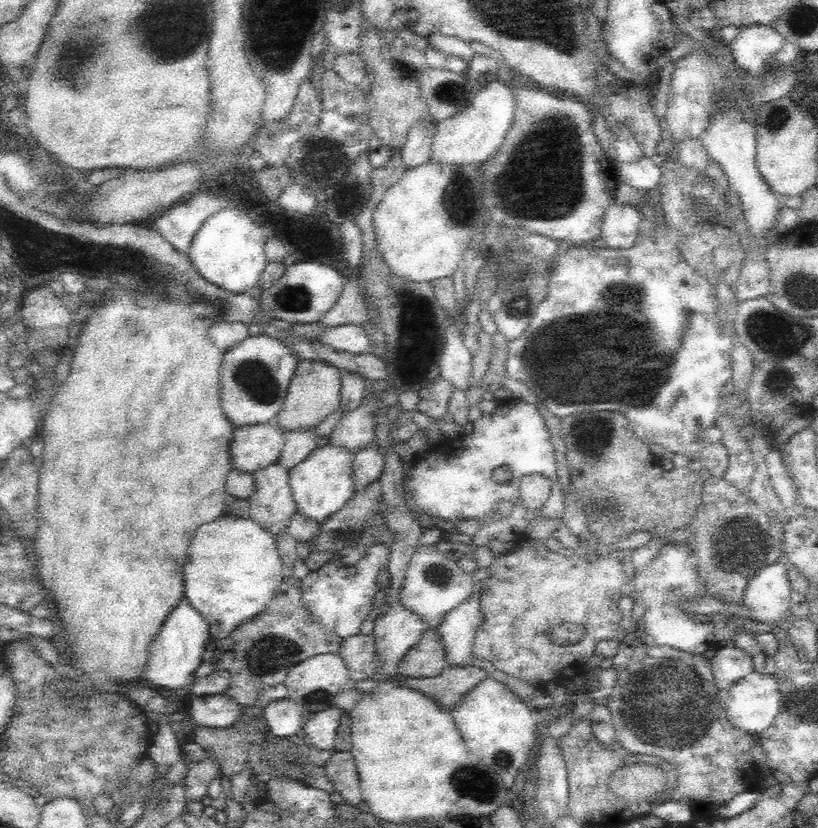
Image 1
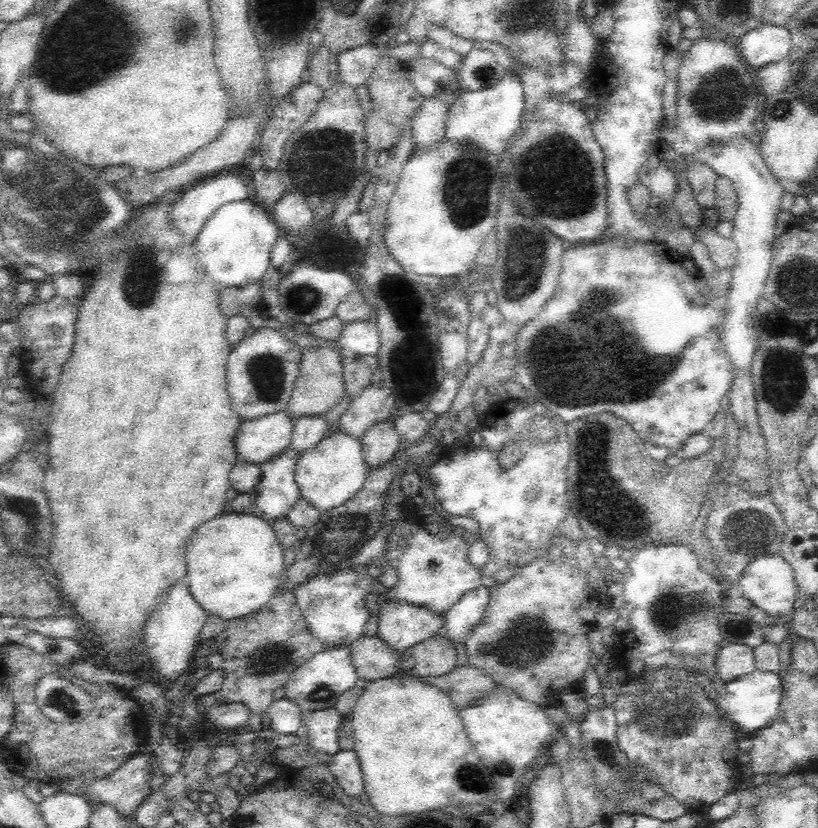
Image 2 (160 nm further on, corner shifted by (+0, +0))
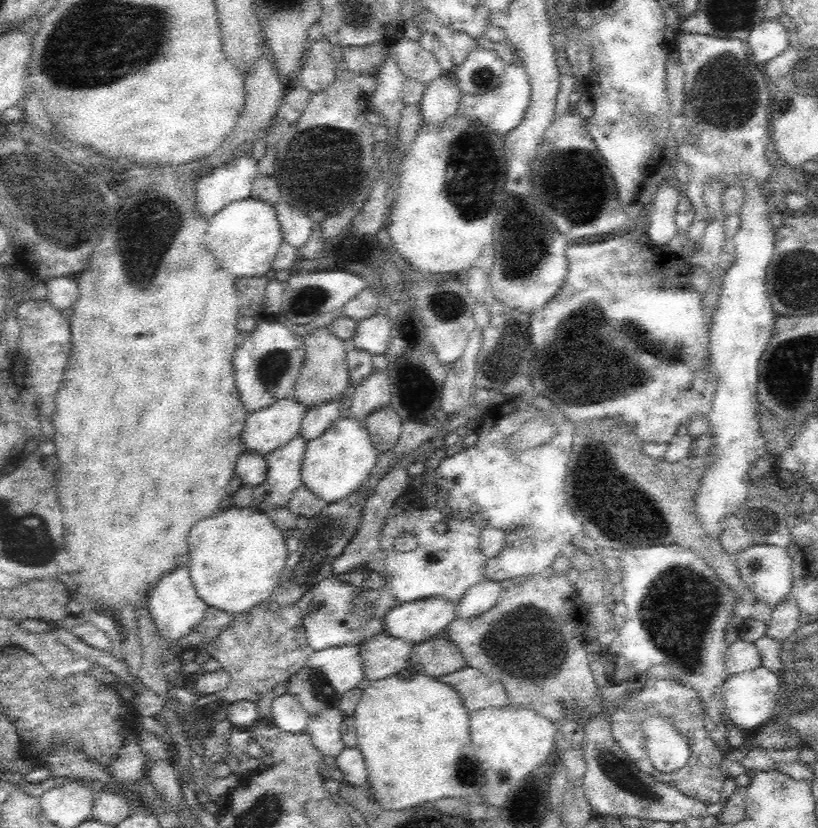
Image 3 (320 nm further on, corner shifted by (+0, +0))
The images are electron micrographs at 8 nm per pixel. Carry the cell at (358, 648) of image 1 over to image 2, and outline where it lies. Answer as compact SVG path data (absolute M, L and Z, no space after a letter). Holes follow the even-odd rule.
M377 634L360 636L348 647L360 682L388 678L396 674L400 654L392 651Z

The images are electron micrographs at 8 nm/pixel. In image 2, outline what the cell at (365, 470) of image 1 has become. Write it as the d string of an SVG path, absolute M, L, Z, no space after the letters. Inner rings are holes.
M387 421L370 425L359 440L369 470L389 464L395 458L394 454L402 442L400 435L394 429L394 424Z

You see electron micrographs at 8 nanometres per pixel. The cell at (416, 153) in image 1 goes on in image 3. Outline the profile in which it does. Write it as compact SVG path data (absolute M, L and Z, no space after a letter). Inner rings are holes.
M453 73L444 74L429 82L419 102L424 125L437 127L455 116L461 93Z

